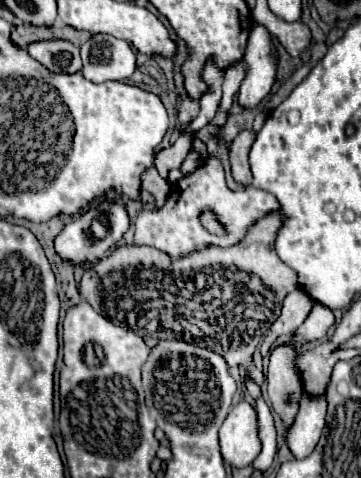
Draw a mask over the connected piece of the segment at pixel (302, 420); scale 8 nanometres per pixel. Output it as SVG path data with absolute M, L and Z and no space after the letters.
M302 392L294 422L286 428L286 444L294 458L306 458L318 444L326 418L326 396Z

